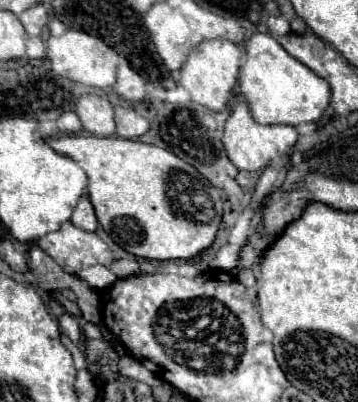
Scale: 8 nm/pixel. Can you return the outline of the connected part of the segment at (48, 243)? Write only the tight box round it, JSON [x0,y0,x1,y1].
[37,221,118,273]

